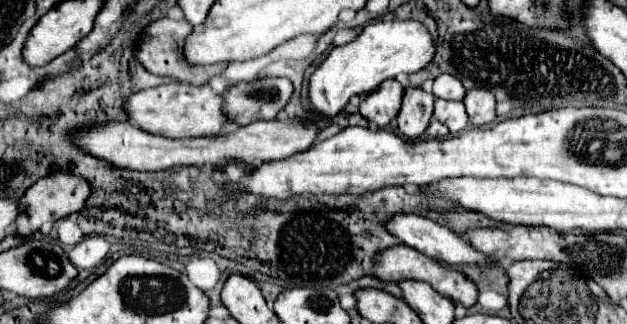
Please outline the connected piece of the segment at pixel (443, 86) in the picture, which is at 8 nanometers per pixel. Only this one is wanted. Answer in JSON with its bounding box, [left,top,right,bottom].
[432,75,466,101]

